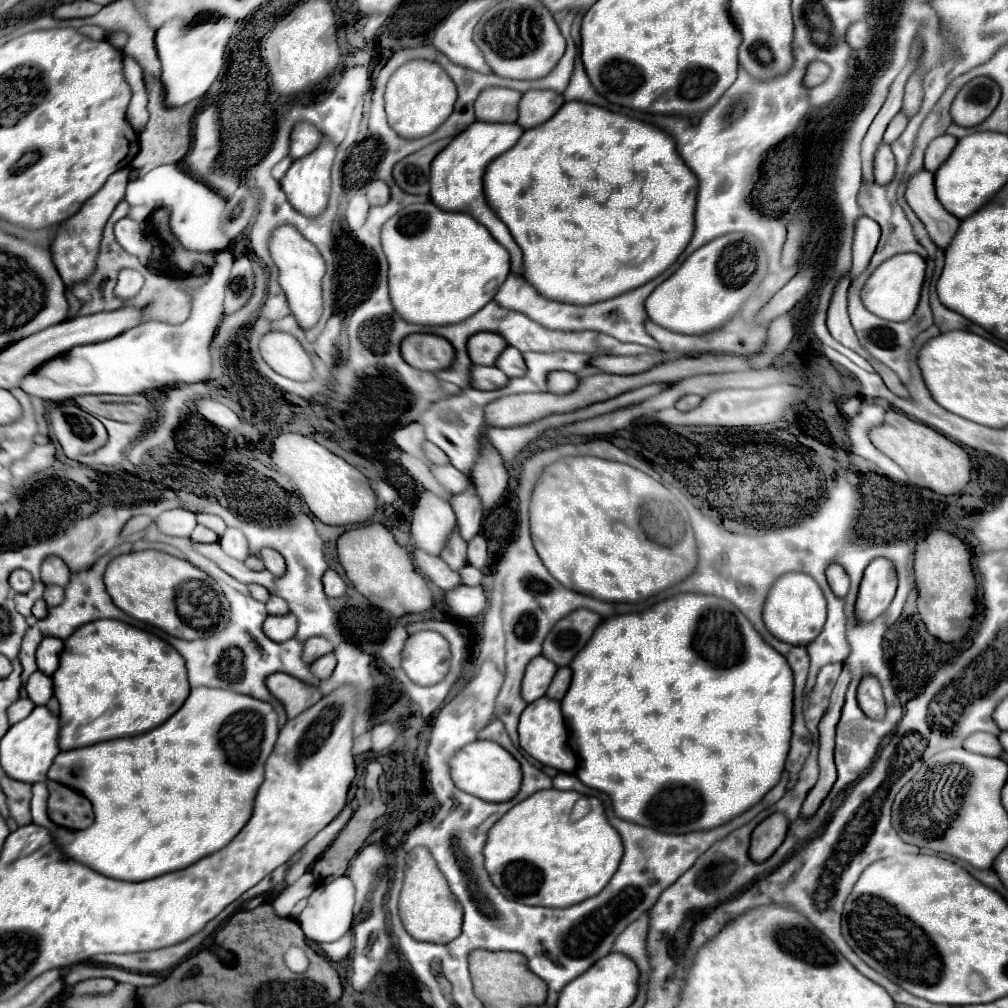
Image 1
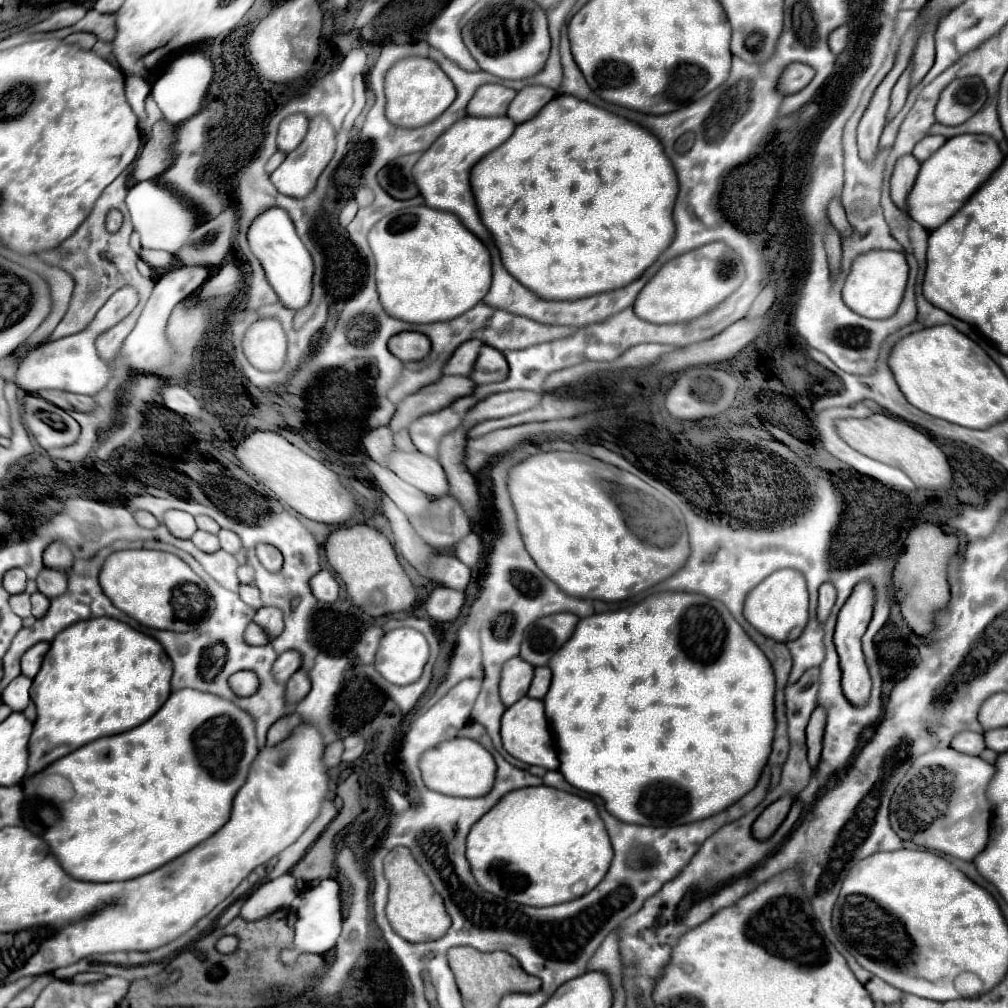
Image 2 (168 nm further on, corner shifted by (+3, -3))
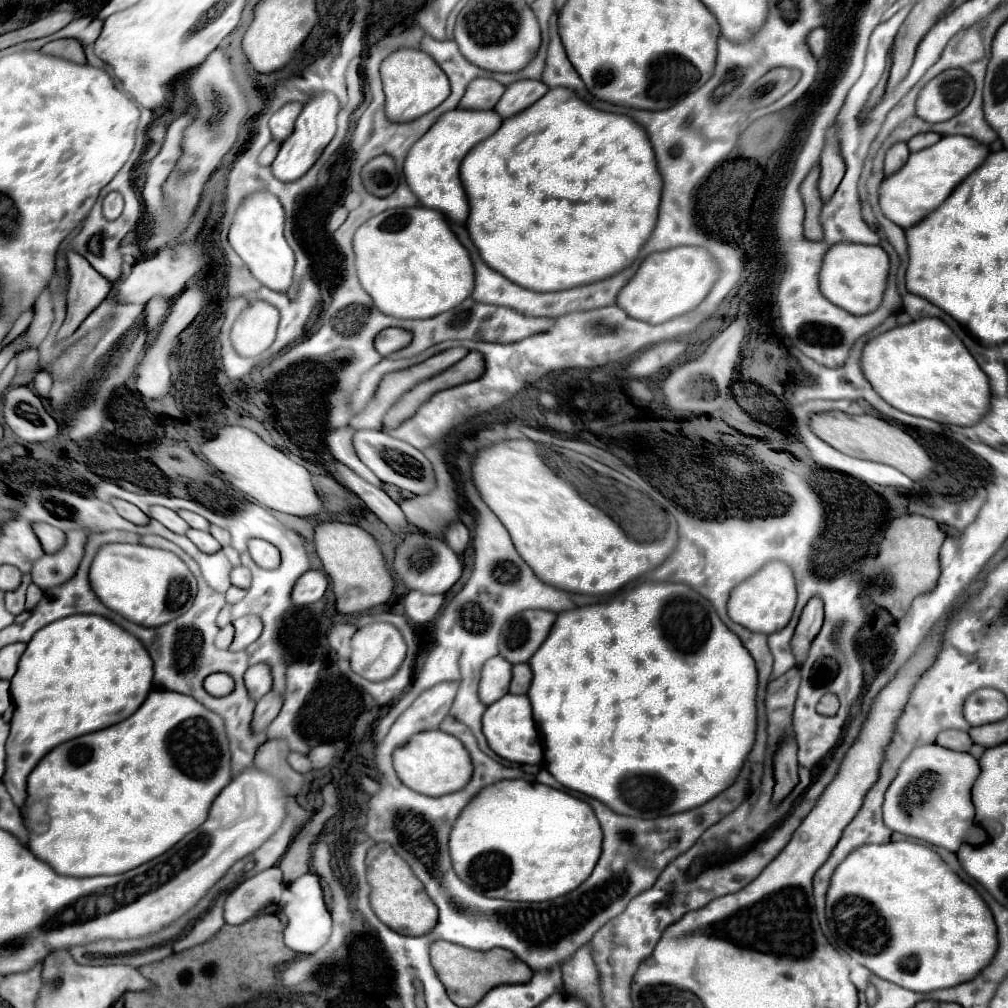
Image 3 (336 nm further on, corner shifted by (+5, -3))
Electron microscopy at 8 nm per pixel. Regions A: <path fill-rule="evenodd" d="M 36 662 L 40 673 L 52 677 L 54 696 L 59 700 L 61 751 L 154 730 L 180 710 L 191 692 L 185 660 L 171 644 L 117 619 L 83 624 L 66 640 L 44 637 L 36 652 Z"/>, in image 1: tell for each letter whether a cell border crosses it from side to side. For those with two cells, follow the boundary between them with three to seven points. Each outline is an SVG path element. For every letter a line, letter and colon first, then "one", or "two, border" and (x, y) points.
A: two, border (63, 640), (63, 649), (59, 655), (59, 666), (52, 676)

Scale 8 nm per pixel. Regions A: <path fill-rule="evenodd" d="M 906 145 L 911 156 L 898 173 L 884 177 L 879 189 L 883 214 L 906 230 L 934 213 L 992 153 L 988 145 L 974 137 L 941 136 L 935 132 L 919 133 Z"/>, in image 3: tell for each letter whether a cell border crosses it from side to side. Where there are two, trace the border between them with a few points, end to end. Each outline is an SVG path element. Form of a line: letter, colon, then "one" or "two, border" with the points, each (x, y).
A: two, border (942, 136), (933, 144), (911, 152)

